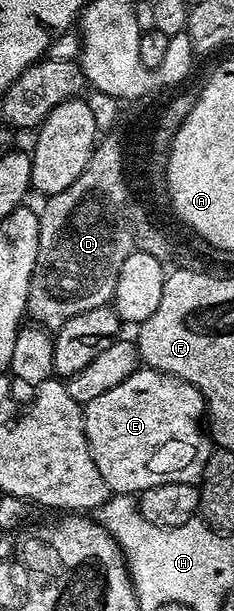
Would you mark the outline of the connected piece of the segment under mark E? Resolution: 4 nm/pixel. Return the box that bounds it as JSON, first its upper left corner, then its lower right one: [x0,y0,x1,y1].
[84,367,212,495]

